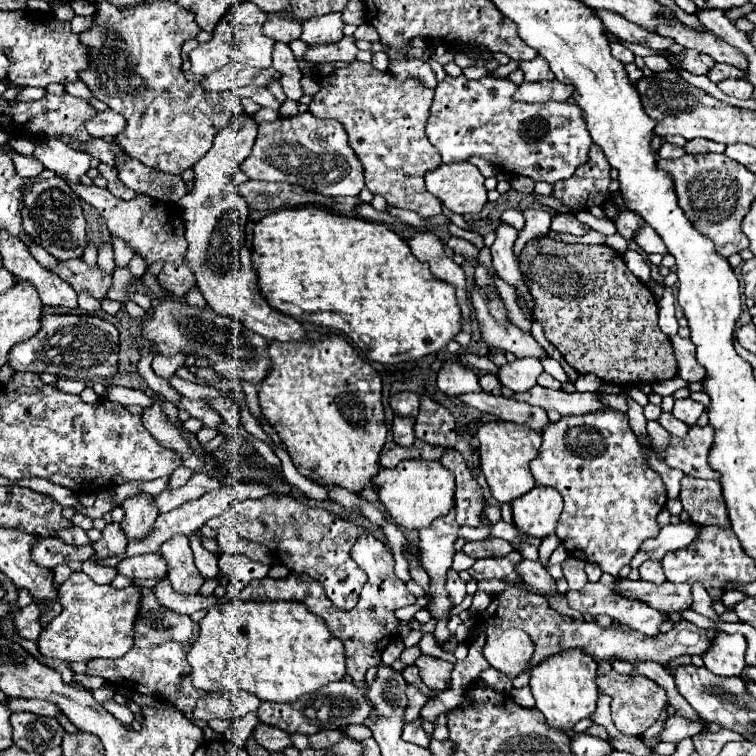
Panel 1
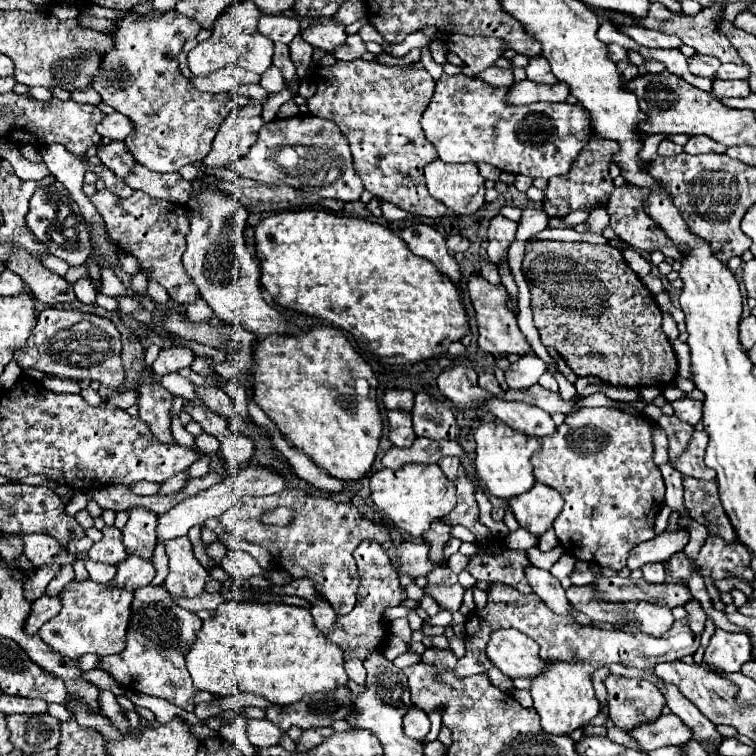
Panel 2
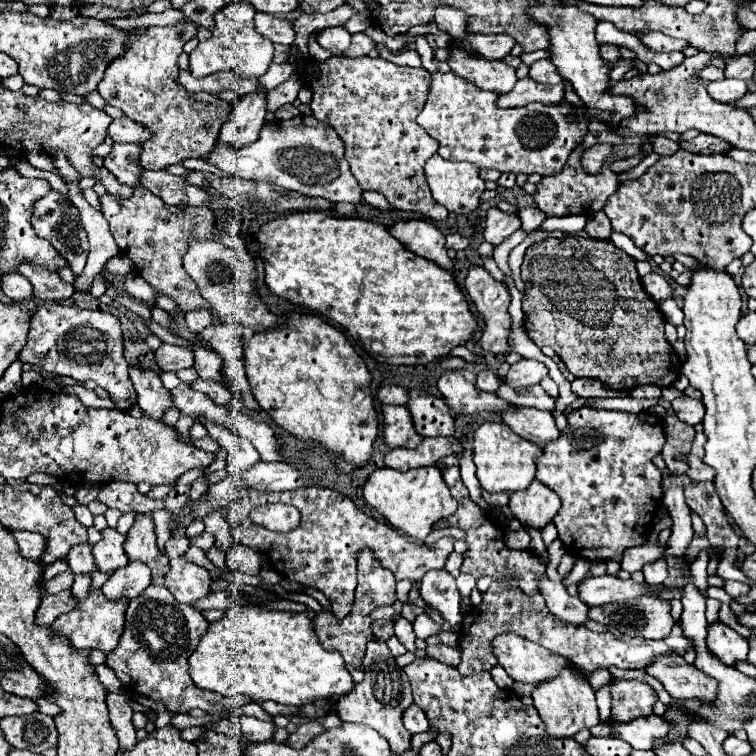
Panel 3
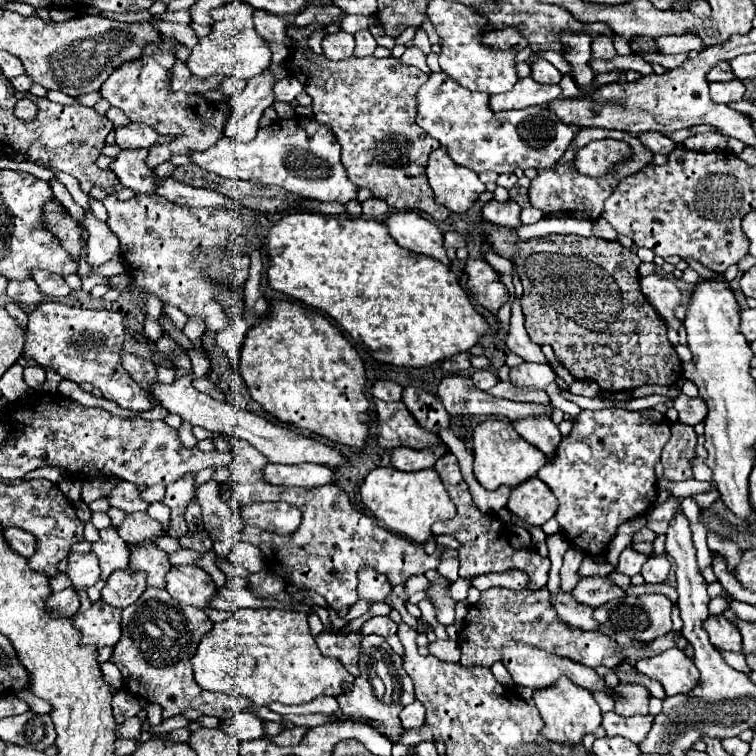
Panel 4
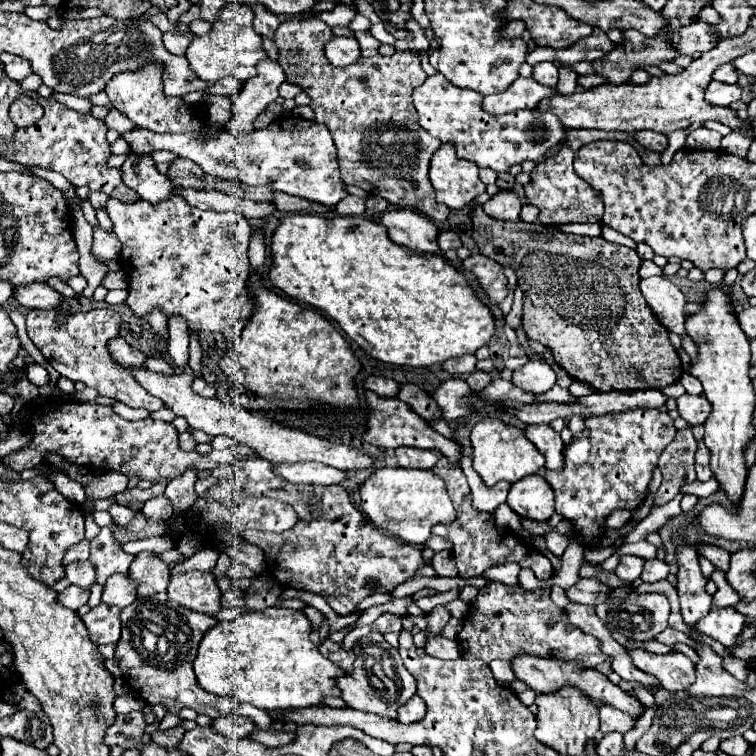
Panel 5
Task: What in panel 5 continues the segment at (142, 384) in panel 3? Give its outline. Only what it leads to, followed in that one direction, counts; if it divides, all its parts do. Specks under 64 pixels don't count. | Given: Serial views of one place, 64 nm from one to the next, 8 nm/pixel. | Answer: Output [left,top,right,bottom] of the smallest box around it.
[108,336,144,366]

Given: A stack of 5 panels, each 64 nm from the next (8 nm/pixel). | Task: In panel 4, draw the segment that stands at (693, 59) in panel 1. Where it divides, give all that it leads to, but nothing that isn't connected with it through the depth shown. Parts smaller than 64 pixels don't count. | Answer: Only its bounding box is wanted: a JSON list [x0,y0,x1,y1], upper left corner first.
[708,62,736,82]

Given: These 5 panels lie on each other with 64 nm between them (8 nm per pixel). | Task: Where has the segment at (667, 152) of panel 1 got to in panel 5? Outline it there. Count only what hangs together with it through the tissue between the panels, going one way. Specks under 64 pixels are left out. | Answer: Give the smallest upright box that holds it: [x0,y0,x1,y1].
[634,132,668,152]

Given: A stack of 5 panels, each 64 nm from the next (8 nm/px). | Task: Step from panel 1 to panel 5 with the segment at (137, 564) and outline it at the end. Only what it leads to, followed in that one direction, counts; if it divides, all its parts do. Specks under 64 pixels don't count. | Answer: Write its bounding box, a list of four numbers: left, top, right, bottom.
[102,574,136,608]

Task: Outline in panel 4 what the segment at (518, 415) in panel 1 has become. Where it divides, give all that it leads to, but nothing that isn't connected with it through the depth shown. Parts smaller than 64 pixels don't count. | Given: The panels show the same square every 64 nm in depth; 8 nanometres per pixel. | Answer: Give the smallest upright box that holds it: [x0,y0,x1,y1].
[514,416,562,460]

